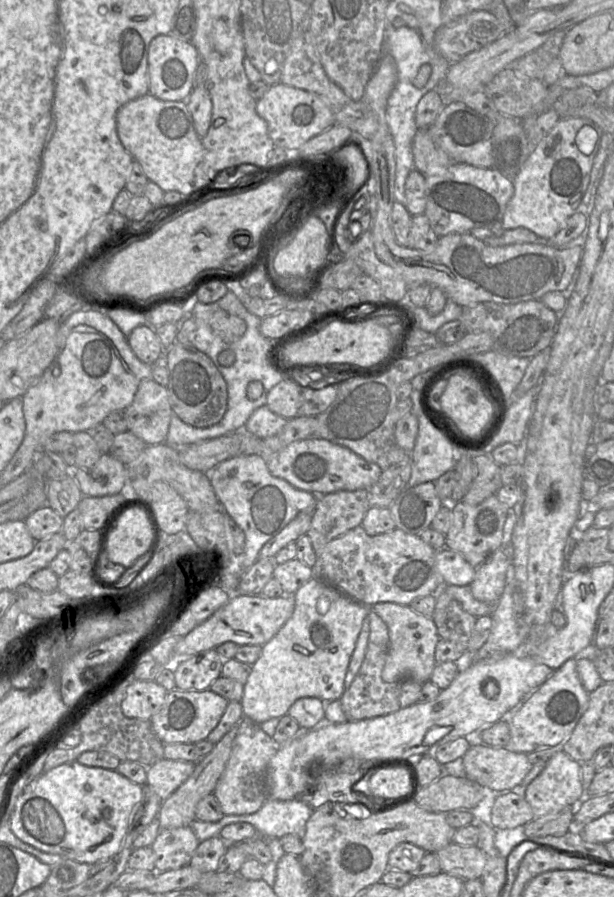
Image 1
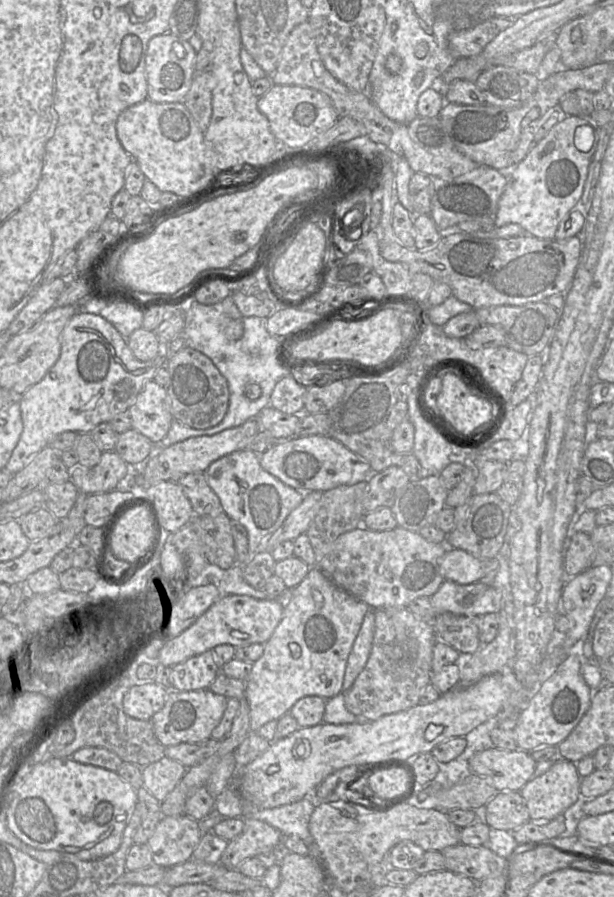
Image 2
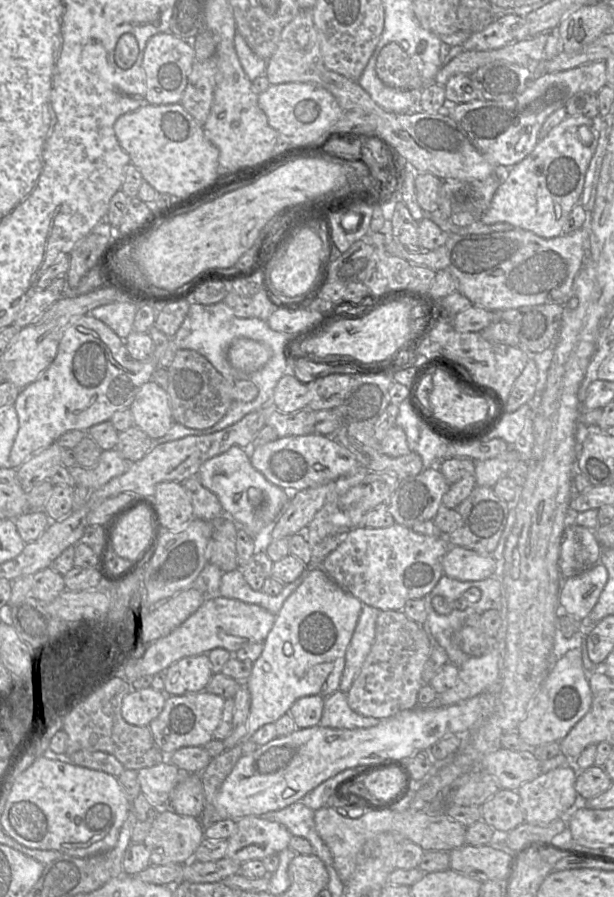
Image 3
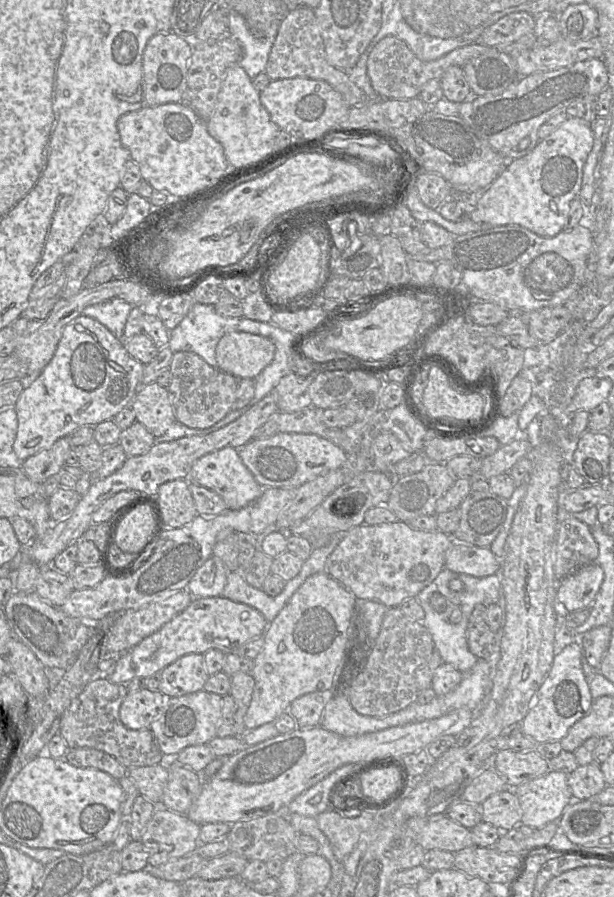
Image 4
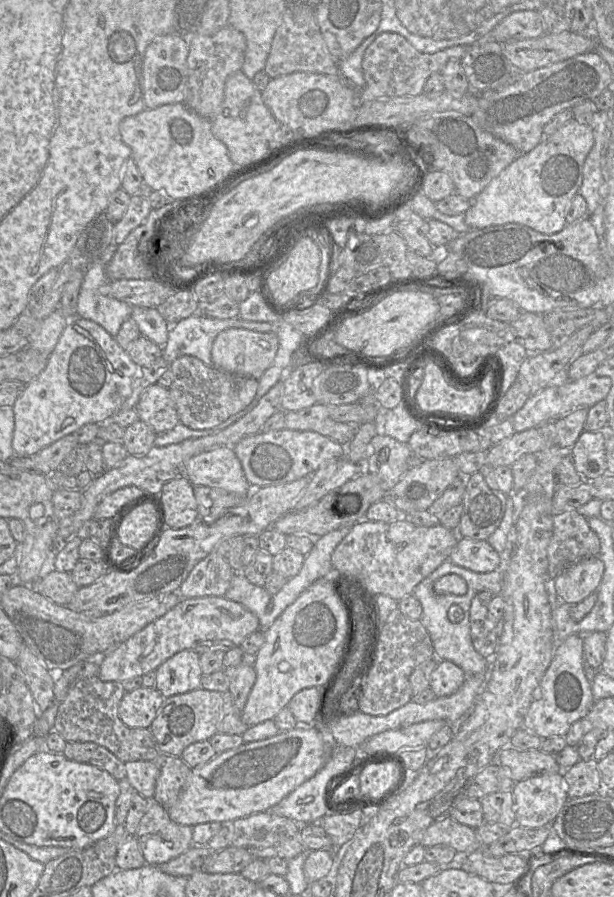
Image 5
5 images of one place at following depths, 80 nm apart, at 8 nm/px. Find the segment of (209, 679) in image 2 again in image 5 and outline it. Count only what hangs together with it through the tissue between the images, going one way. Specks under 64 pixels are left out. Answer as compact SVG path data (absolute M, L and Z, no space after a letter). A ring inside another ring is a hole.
M183 650L167 659L156 671L156 689L166 698L201 687L200 655Z

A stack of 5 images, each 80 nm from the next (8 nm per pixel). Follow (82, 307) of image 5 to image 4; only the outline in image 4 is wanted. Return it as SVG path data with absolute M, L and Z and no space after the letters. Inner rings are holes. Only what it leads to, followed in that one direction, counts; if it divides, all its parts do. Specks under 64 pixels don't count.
M107 301L86 307L82 315L96 319L118 339L122 339L124 327L132 306L125 301Z

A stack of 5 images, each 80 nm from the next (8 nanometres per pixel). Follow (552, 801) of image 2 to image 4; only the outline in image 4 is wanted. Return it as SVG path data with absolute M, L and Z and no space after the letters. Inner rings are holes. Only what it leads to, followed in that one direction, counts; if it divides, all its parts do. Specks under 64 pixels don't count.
M557 770L522 783L513 789L521 812L521 824L529 827L543 827L557 822L566 807L574 800L568 785L568 772Z

